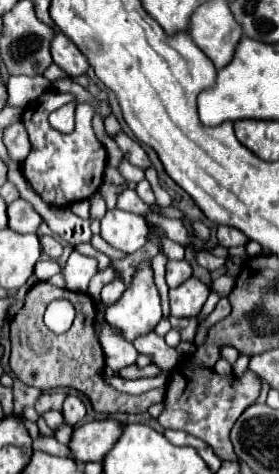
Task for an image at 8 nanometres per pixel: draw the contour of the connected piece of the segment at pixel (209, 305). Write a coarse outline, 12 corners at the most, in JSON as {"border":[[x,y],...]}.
{"border":[[211,291],[197,316],[198,326],[213,311],[222,297]]}

